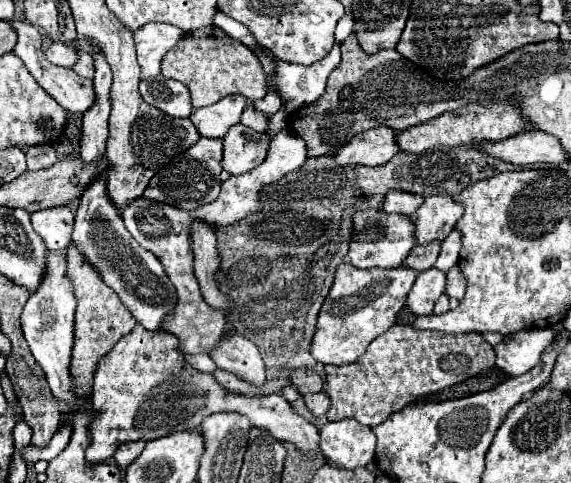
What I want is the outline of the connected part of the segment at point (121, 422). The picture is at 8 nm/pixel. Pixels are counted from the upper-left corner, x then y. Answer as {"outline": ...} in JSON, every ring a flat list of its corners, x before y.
{"outline":[[136,324,134,330,130,334,126,334,110,350,110,354,106,354,102,358,102,362,98,364,98,368,94,372,92,410,94,410,96,418,88,426,90,444,86,448,86,460,92,464,100,464,106,458,110,458,120,444,136,442,136,440,150,442,150,440,162,438,172,432,194,430,200,426,200,422,206,416,214,414,214,412,238,412,238,414,248,416,254,426,268,430,268,434,272,434,274,438,296,444,296,448,300,450,300,454,304,458,316,458,318,454,322,454,320,452,320,434,318,434,316,426,312,426,306,418,298,416,282,396,270,394,270,396,260,396,260,398,246,398,240,394,230,394,214,380,212,374,198,372,198,370,190,368,190,364,184,364,184,356,178,350,178,338,174,338,172,334,166,334,166,332,158,332,158,330,156,332,144,330,142,324]]}

